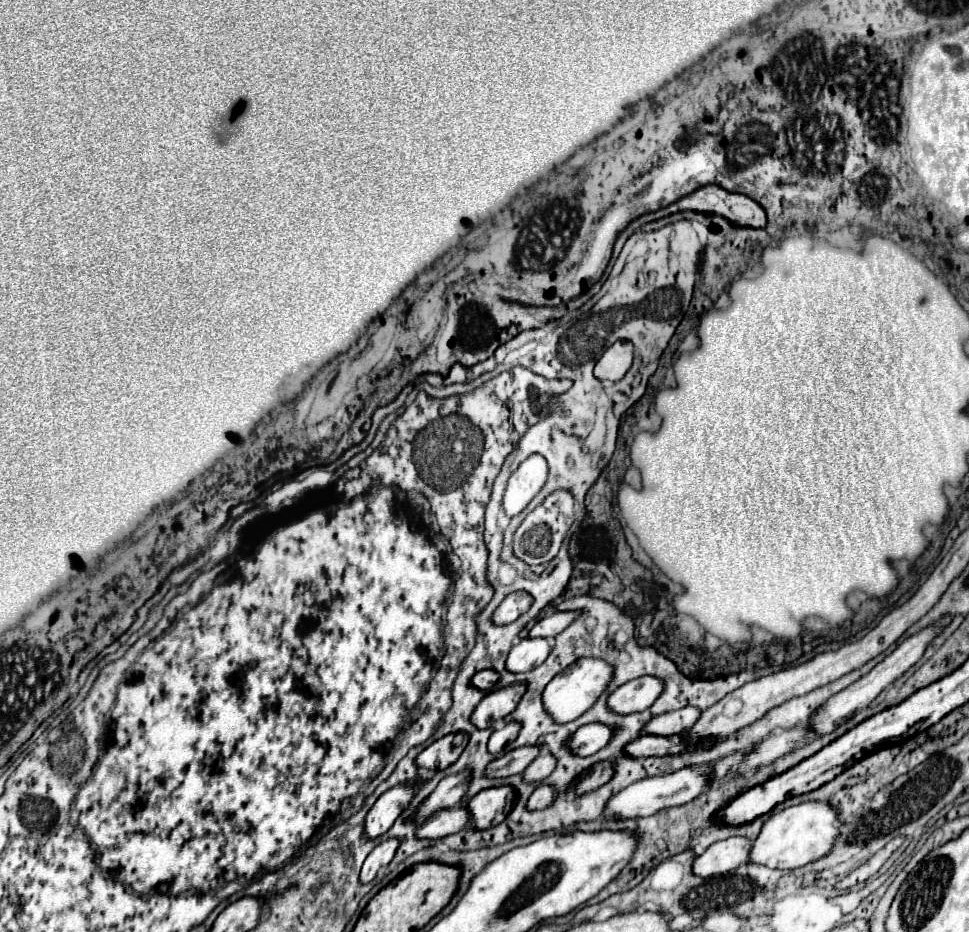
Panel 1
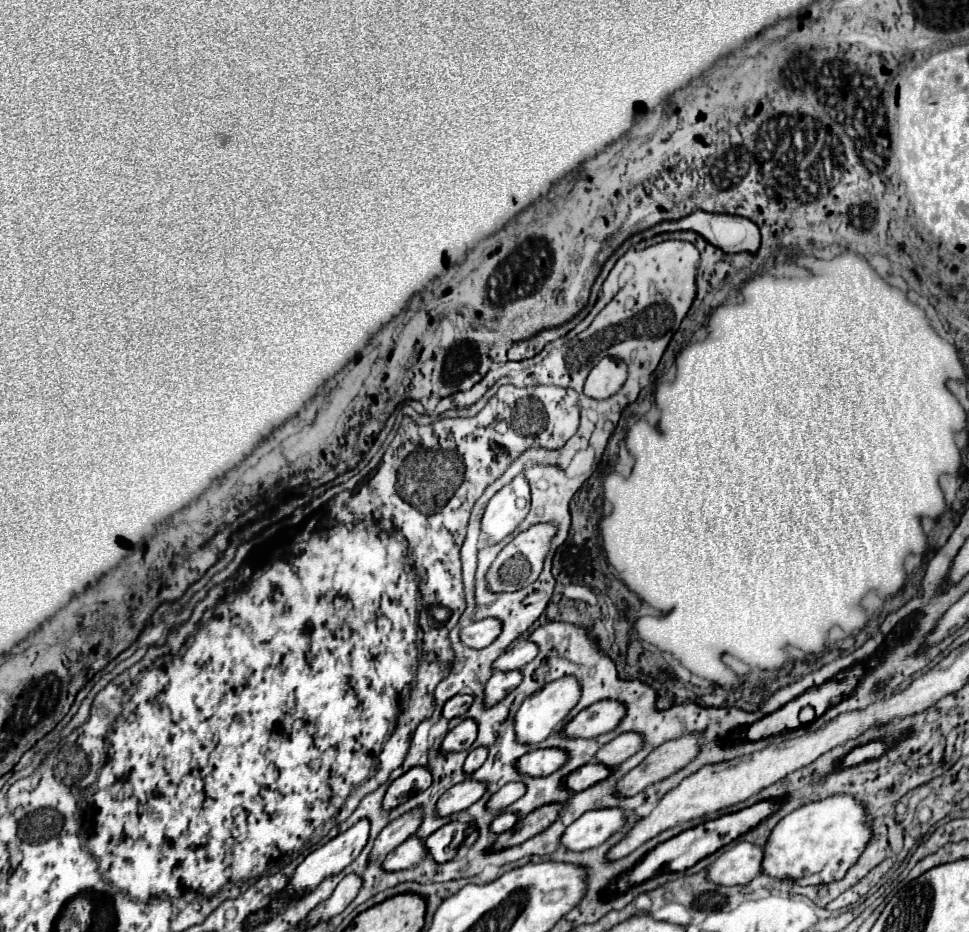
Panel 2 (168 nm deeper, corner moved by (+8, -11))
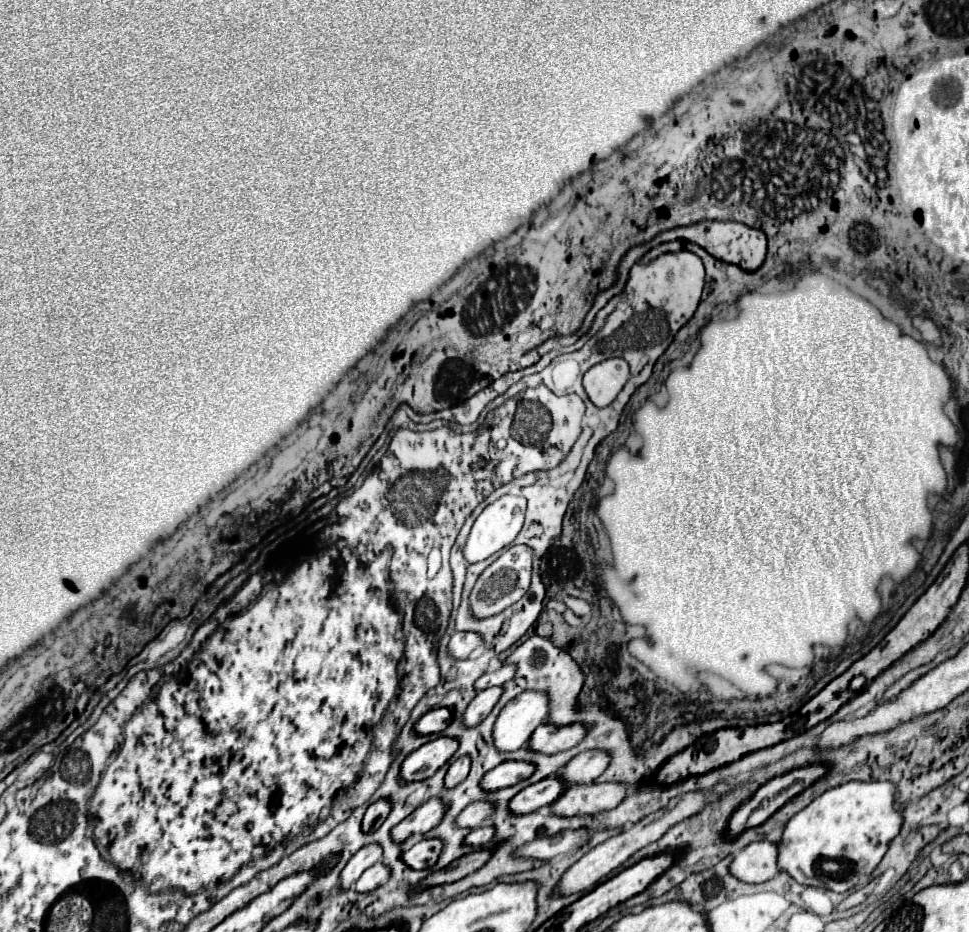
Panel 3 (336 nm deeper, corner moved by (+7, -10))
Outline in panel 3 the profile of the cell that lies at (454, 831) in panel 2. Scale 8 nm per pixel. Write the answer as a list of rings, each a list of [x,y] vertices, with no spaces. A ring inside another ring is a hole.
[[[437,837],[421,839],[409,851],[403,853],[403,859],[413,869],[431,869],[439,861],[441,851],[443,851],[441,839],[437,839]]]

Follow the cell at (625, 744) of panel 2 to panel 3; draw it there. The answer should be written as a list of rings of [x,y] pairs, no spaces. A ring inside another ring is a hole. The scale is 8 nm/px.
[[[585,751],[577,757],[573,757],[565,769],[561,771],[561,777],[567,785],[575,785],[575,783],[593,783],[611,763],[611,755],[605,751]]]

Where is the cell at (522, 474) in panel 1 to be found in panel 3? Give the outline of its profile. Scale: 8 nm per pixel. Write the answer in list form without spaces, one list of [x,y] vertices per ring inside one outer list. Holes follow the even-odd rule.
[[[503,495],[499,497],[497,501],[493,501],[491,505],[487,505],[483,509],[483,513],[477,517],[471,533],[469,533],[469,539],[465,543],[465,549],[463,549],[463,555],[469,563],[477,563],[477,561],[483,561],[487,557],[491,557],[493,553],[505,549],[507,545],[513,543],[513,539],[517,537],[517,533],[521,531],[523,527],[523,519],[525,519],[525,507],[527,507],[527,499],[521,497],[521,495]]]

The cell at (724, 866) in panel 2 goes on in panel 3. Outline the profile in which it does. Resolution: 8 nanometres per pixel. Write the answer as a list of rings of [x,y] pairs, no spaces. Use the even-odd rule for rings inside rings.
[[[769,841],[749,843],[733,855],[729,873],[743,883],[763,883],[773,879],[779,873],[777,845]]]

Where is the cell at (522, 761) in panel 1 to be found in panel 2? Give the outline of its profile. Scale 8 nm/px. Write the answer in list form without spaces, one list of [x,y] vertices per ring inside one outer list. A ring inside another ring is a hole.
[[[466,778],[464,782],[460,782],[460,784],[452,786],[450,790],[446,790],[444,796],[440,796],[440,800],[436,802],[436,816],[452,816],[456,812],[466,810],[484,792],[486,792],[486,784]]]

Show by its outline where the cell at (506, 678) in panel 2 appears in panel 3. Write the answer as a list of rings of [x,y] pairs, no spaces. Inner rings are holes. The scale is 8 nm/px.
[[[487,687],[483,691],[477,693],[477,697],[469,703],[465,715],[463,715],[463,723],[467,727],[473,727],[477,723],[481,723],[495,707],[495,703],[499,701],[499,697],[503,695],[503,687]]]

